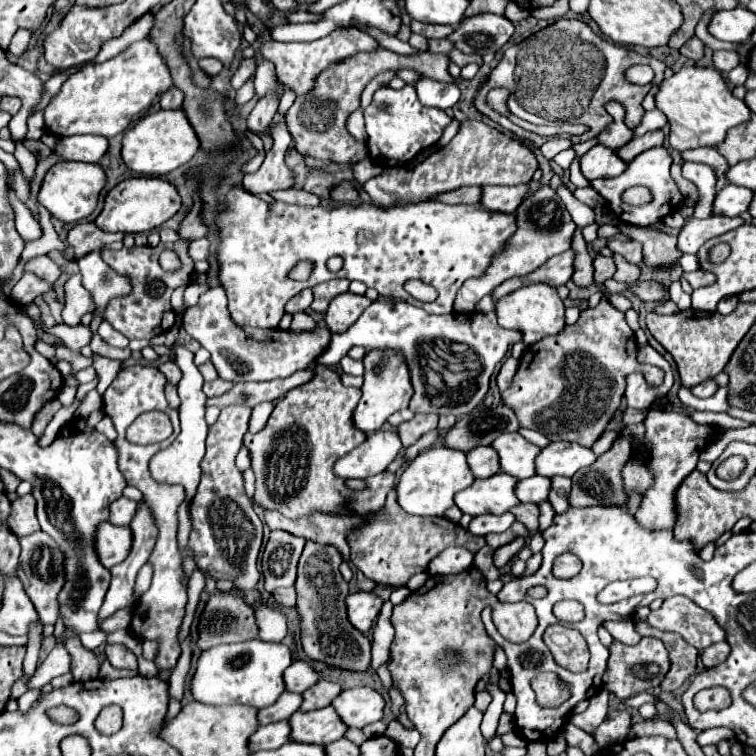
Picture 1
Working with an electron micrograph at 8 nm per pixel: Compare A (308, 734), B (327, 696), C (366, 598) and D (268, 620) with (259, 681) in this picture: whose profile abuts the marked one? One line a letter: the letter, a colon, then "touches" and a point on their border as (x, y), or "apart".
A: touches (293, 713)
B: touches (302, 701)
C: apart
D: touches (270, 641)

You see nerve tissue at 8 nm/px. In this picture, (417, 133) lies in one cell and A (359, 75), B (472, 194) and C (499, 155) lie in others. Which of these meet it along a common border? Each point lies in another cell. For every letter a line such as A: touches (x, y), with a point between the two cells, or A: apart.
A: touches (368, 149)
B: apart
C: touches (396, 166)

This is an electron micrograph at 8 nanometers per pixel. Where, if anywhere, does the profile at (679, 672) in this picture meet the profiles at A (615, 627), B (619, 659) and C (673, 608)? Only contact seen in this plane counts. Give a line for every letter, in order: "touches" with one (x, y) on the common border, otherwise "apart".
A: touches (636, 630)
B: touches (666, 649)
C: touches (672, 631)

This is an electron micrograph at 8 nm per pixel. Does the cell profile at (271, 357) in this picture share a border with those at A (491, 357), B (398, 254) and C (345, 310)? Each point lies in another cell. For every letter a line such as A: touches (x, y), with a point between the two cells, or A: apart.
A: touches (325, 349)
B: touches (228, 308)
C: touches (328, 329)

